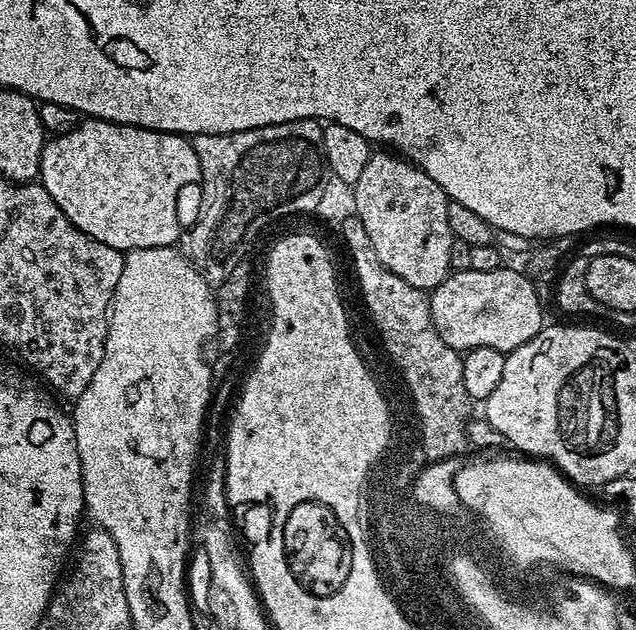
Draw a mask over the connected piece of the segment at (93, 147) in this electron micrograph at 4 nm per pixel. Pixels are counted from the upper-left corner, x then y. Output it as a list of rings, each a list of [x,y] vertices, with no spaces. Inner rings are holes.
[[[85,117],[78,122],[77,126],[73,128],[72,131],[68,131],[67,133],[63,133],[62,135],[53,135],[52,138],[48,140],[45,144],[45,148],[43,149],[43,153],[41,154],[41,174],[39,176],[39,182],[42,187],[47,189],[47,193],[51,193],[51,197],[55,201],[55,205],[59,205],[59,209],[63,209],[63,213],[67,218],[74,223],[76,227],[79,229],[83,229],[83,233],[87,233],[87,237],[95,237],[95,241],[103,241],[103,245],[111,245],[111,249],[115,249],[116,251],[122,253],[128,253],[130,251],[134,251],[135,249],[151,249],[152,247],[172,247],[178,241],[177,238],[182,238],[183,235],[183,227],[181,231],[181,223],[177,220],[177,198],[181,195],[181,190],[184,187],[189,187],[198,182],[201,177],[201,166],[199,165],[199,157],[195,153],[195,149],[193,148],[192,142],[184,135],[177,135],[174,131],[152,131],[151,129],[147,129],[146,127],[132,127],[131,125],[127,125],[126,123],[112,123],[111,121],[107,121],[106,119],[95,119],[92,117]]]

